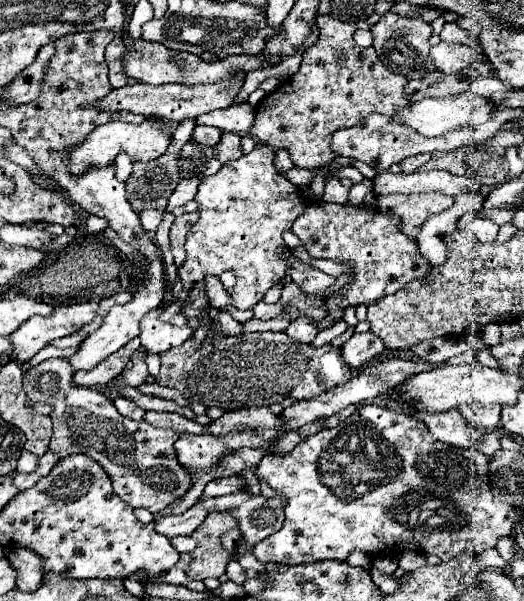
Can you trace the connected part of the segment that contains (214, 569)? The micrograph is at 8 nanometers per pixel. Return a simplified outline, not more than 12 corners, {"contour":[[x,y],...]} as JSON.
{"contour":[[210,512],[192,538],[188,576],[220,578],[230,552],[220,538],[238,528],[228,512]]}

